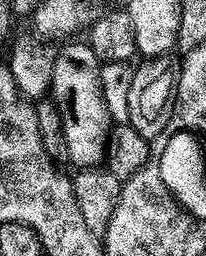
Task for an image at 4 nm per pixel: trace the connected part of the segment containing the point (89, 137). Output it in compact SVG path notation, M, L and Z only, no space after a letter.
M87 41L67 43L63 48L60 46L55 56L55 63L51 66L51 89L49 95L59 110L65 141L68 143L68 160L71 163L75 162L76 168L79 169L95 169L104 162L109 136L113 130L110 109L103 96L100 72L101 60Z

